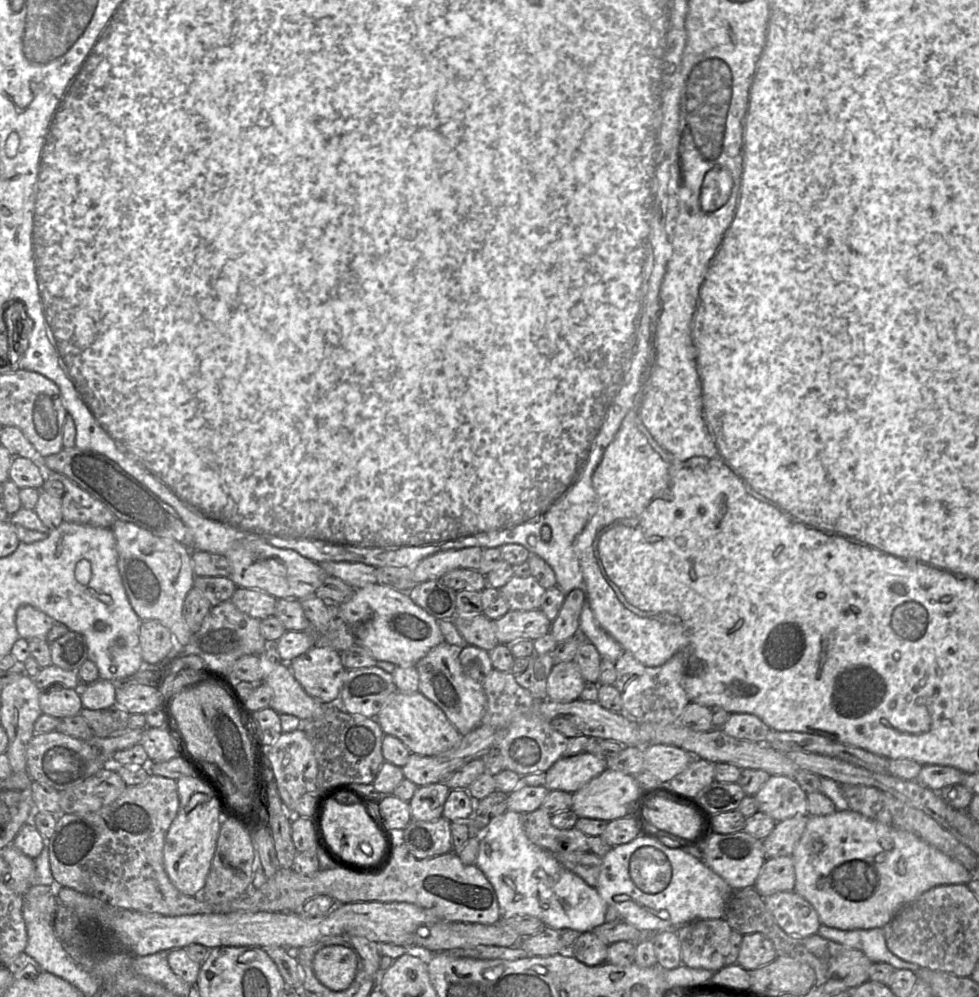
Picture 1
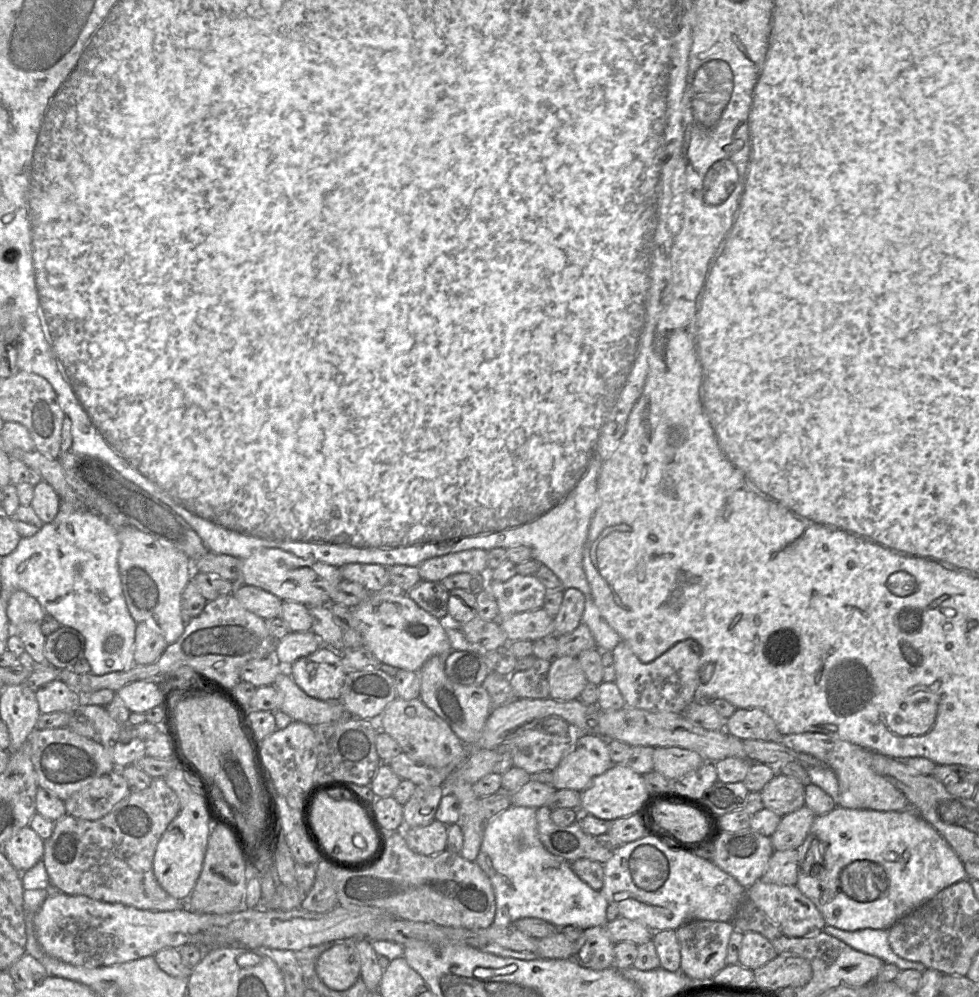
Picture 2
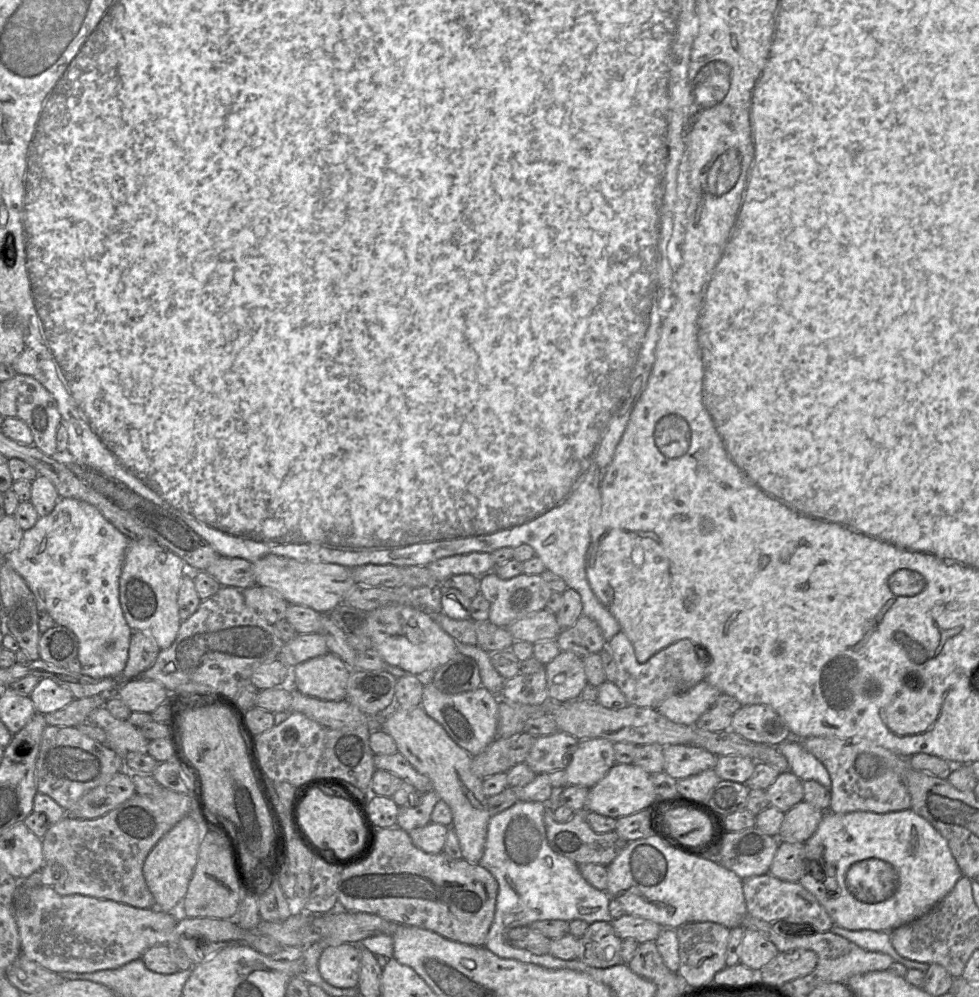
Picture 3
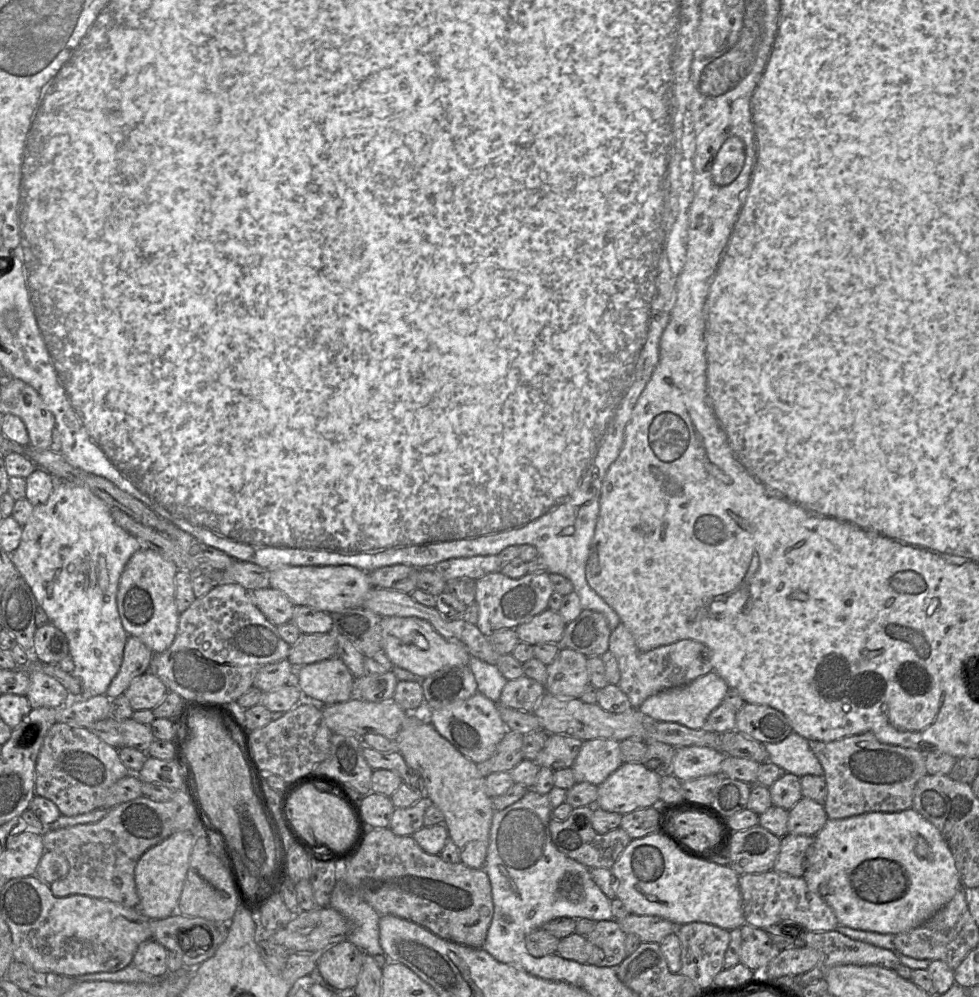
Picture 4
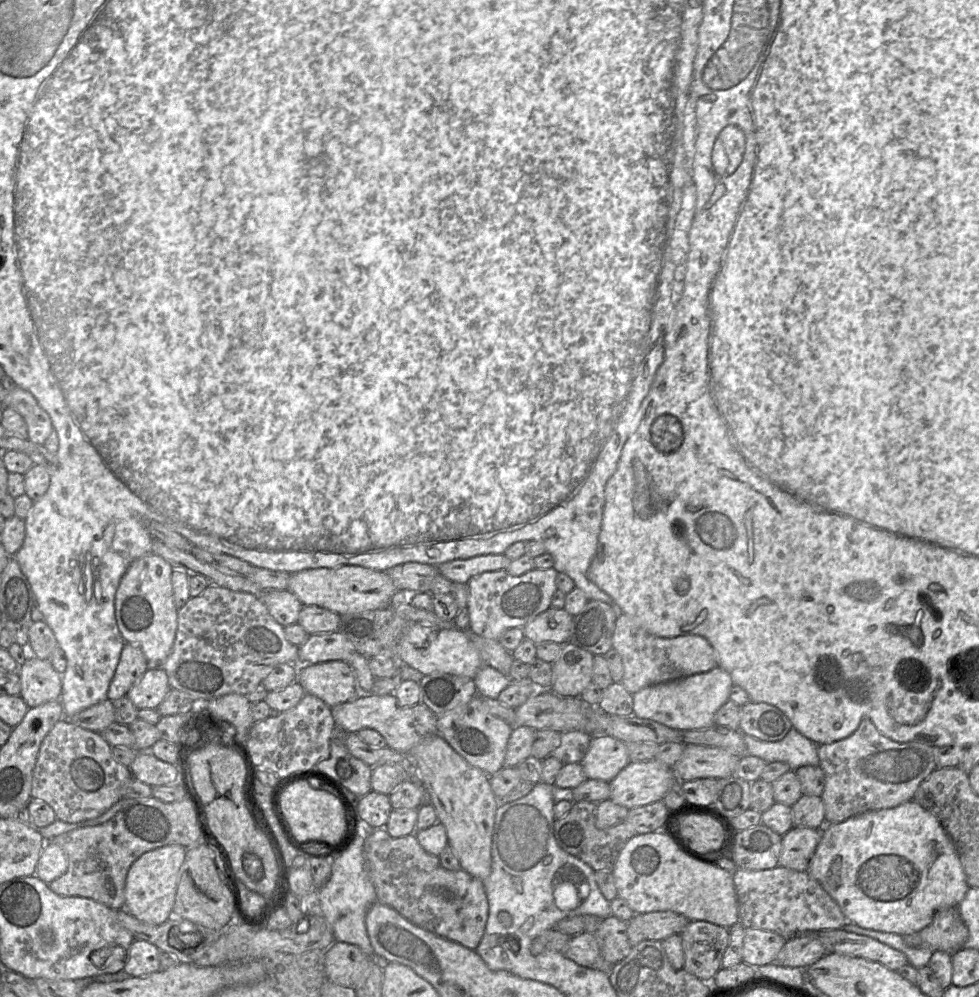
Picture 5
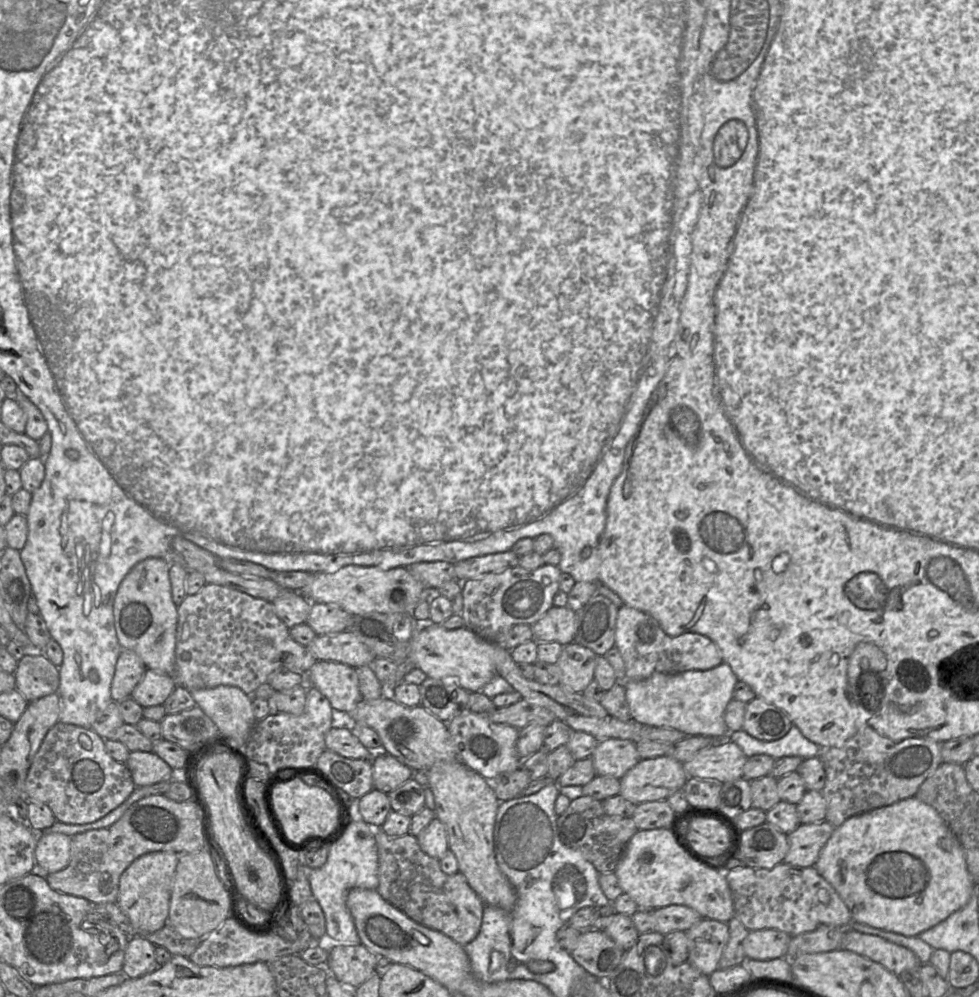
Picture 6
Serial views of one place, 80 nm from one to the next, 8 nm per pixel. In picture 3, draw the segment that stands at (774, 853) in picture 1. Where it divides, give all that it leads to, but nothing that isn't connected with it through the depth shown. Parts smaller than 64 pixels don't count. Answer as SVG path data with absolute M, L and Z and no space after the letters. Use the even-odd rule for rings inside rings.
M802 800L785 813L779 841L804 843L815 832L824 814L824 811Z

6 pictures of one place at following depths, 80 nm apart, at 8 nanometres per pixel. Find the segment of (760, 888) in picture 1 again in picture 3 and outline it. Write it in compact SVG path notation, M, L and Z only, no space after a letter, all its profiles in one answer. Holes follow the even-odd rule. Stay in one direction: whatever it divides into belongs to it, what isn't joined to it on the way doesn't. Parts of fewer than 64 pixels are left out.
M779 841L779 845L769 869L774 877L799 882L802 877L804 843Z

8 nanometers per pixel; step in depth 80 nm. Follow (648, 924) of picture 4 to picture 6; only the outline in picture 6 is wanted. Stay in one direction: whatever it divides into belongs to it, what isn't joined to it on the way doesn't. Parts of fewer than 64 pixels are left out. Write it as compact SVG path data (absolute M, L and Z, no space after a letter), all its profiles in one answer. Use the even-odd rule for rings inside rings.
M669 905L650 911L650 930L666 935L672 931L686 932L703 917L683 905Z

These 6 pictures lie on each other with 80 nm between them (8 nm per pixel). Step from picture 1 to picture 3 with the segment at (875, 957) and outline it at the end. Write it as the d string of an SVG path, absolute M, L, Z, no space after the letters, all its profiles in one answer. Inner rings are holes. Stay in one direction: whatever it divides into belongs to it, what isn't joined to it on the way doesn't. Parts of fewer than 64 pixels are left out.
M834 925L830 931L848 939L865 950L888 954L894 959L895 962L903 964L907 969L917 969L926 972L930 965L907 959L898 954L892 945L890 932L848 930L837 925Z

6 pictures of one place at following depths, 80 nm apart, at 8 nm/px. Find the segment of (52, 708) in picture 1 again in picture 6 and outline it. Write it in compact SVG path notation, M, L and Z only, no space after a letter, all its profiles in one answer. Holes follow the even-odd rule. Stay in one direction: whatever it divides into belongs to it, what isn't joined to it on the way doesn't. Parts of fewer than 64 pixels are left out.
M42 652L26 653L18 661L14 676L16 689L27 702L58 692L59 669Z

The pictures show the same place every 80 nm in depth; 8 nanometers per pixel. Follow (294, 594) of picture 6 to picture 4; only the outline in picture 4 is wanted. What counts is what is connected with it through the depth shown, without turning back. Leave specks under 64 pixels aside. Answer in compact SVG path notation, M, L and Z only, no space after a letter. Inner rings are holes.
M271 587L249 590L253 604L276 626L292 620L294 604L281 591Z

